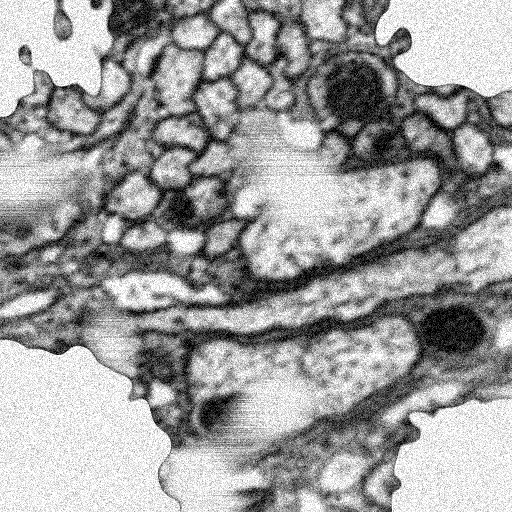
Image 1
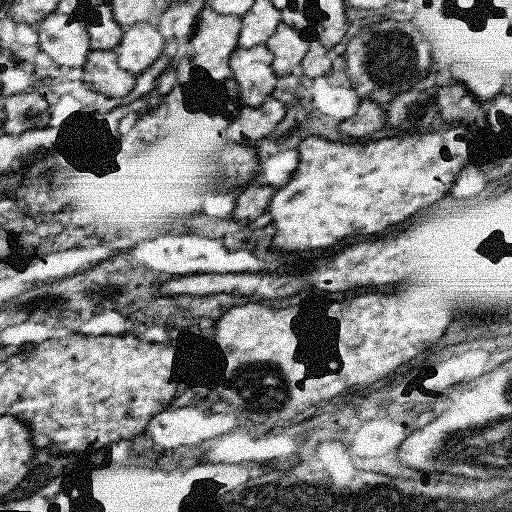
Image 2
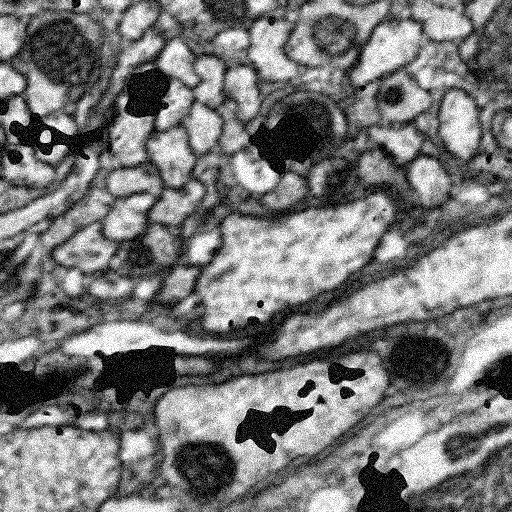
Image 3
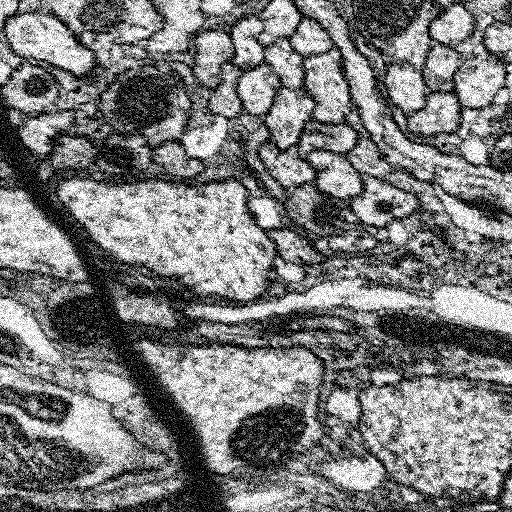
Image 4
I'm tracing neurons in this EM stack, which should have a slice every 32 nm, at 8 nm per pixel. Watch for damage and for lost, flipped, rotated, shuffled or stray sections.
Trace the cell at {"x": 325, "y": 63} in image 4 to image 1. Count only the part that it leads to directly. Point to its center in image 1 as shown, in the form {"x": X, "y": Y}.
{"x": 176, "y": 73}

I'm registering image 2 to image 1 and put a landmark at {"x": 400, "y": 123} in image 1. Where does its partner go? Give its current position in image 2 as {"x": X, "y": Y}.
{"x": 436, "y": 91}

